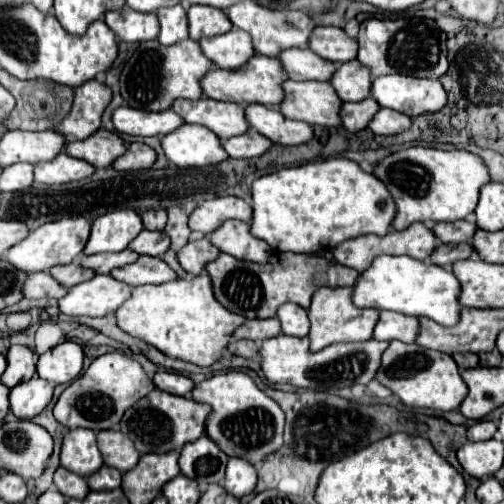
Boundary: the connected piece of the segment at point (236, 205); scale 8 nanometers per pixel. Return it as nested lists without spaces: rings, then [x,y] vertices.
[[[217,196],[197,204],[197,208],[189,214],[189,228],[199,230],[203,234],[213,232],[221,222],[235,218],[249,222],[251,206],[237,196]]]

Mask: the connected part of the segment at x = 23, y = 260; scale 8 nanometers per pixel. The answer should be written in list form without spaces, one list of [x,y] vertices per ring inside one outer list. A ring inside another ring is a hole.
[[[65,216],[63,220],[54,220],[33,230],[27,238],[23,238],[23,242],[17,242],[15,246],[11,246],[5,258],[17,270],[23,270],[23,272],[39,272],[39,270],[49,270],[51,266],[57,266],[57,264],[71,264],[77,258],[77,254],[83,252],[89,240],[89,230],[91,230],[91,222],[87,218]]]

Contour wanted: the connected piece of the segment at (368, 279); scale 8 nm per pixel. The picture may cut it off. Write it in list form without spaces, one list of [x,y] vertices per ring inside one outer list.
[[[377,256],[371,266],[361,272],[361,280],[353,286],[353,304],[359,308],[393,310],[409,316],[427,316],[441,326],[453,326],[459,320],[459,282],[451,270],[429,260],[413,260],[409,256]]]

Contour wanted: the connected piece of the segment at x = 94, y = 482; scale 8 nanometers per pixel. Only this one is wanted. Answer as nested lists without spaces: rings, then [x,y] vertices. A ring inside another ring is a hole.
[[[103,466],[101,470],[97,470],[95,474],[91,474],[87,478],[89,488],[91,490],[115,490],[121,486],[121,472],[111,468],[111,466]]]

